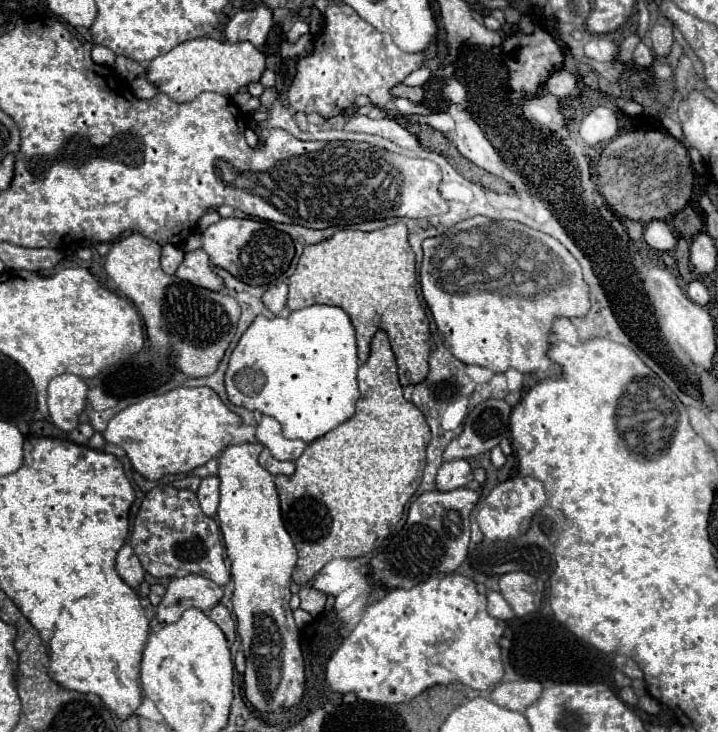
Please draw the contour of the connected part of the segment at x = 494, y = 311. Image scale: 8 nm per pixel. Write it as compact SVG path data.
M474 216L458 222L444 234L426 238L422 242L422 296L434 316L446 348L460 362L478 364L490 368L492 372L514 368L522 374L542 370L546 376L552 376L560 374L560 368L546 356L550 326L553 324L554 327L554 342L566 342L570 346L586 342L580 340L572 320L576 316L586 316L586 312L590 310L588 286L582 280L578 260L556 242L558 240L554 240L552 236L532 230L520 222L492 222L486 216Z

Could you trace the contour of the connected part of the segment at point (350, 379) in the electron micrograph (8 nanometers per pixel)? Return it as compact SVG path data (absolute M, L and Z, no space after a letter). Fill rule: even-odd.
M314 304L292 312L288 318L268 320L258 316L242 334L238 346L232 352L226 370L226 392L234 406L244 406L248 410L276 418L282 424L286 438L298 438L306 444L312 444L354 414L354 404L360 398L356 372L356 338L348 314L336 306Z

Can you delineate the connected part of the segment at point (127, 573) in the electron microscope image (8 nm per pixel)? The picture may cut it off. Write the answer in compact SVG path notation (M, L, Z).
M126 544L116 558L116 570L122 576L122 580L132 586L134 590L140 586L140 582L144 580L144 568L140 564L140 560L136 558L134 550L130 548L130 544Z

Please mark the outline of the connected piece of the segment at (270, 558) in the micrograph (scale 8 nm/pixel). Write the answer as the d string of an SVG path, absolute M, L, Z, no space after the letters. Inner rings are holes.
M230 444L218 456L218 522L230 558L237 633L246 656L244 694L258 712L274 712L300 702L304 694L304 660L298 628L288 606L296 548L280 516L274 478L258 464L262 444Z

